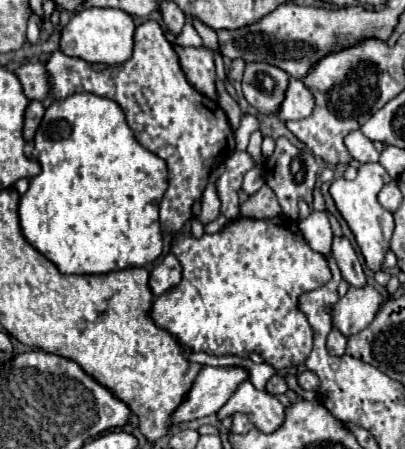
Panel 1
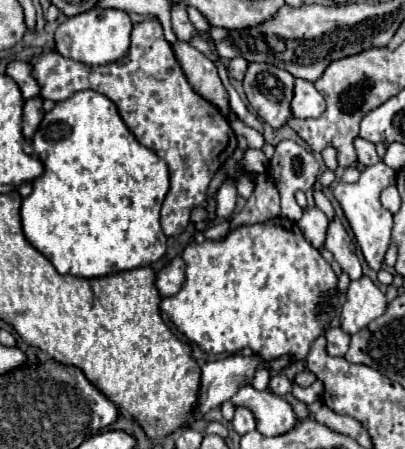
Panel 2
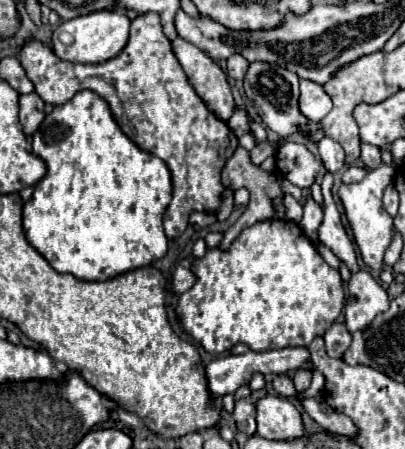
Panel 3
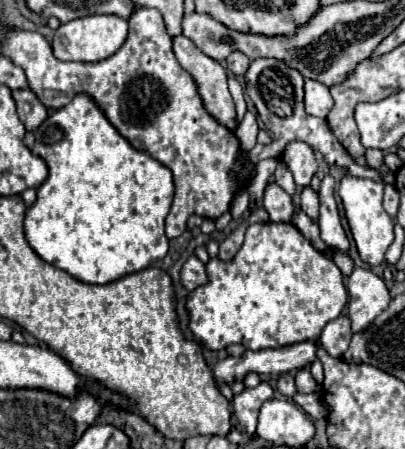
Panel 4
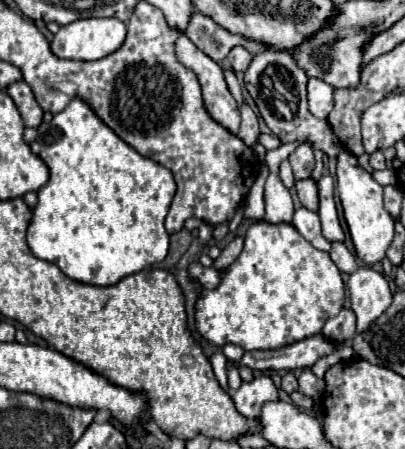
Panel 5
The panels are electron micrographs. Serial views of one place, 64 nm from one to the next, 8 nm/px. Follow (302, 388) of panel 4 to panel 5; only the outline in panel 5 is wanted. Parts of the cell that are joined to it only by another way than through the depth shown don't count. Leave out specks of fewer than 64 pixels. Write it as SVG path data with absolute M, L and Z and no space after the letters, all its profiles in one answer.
M302 370L302 374L298 377L300 392L310 396L310 398L320 398L324 394L324 380L314 376L312 370Z

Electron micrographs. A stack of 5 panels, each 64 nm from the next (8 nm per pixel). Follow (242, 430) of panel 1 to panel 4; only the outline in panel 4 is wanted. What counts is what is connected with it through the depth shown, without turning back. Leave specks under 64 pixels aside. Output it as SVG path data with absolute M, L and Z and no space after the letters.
M262 382L256 388L246 388L242 394L236 394L232 400L232 412L238 420L238 426L246 432L256 432L256 418L262 402L274 398L274 392L268 382Z

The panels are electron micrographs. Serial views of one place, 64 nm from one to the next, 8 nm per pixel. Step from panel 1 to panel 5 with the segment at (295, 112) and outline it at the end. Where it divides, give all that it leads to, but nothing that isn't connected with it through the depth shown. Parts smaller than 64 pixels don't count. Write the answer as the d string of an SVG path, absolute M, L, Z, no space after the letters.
M310 78L308 80L308 110L316 118L328 118L334 108L334 88L324 80Z

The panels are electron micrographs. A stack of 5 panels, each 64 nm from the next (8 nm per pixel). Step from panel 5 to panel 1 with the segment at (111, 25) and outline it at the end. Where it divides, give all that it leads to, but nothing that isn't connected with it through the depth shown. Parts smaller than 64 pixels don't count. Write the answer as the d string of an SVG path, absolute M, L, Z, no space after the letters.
M86 8L74 14L62 30L60 50L68 56L82 58L90 64L122 64L132 56L134 48L134 20L130 14L114 8Z

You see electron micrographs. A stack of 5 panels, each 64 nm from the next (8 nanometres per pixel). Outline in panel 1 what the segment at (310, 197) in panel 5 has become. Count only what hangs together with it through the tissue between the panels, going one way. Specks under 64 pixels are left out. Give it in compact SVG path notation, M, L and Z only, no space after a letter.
M312 212L306 220L300 222L300 232L314 252L320 252L326 258L330 256L332 228L326 212Z

